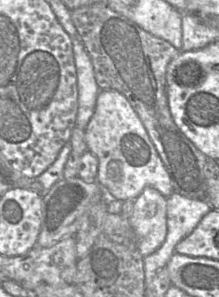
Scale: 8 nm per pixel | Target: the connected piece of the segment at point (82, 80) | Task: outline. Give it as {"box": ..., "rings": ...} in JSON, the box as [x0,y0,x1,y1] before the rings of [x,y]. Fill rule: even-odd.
{"box":[71,38,101,129],"rings":[[[71,38],[77,73],[78,112],[76,126],[85,129],[94,114],[96,101],[101,91],[94,75],[94,68],[80,38]]]}

